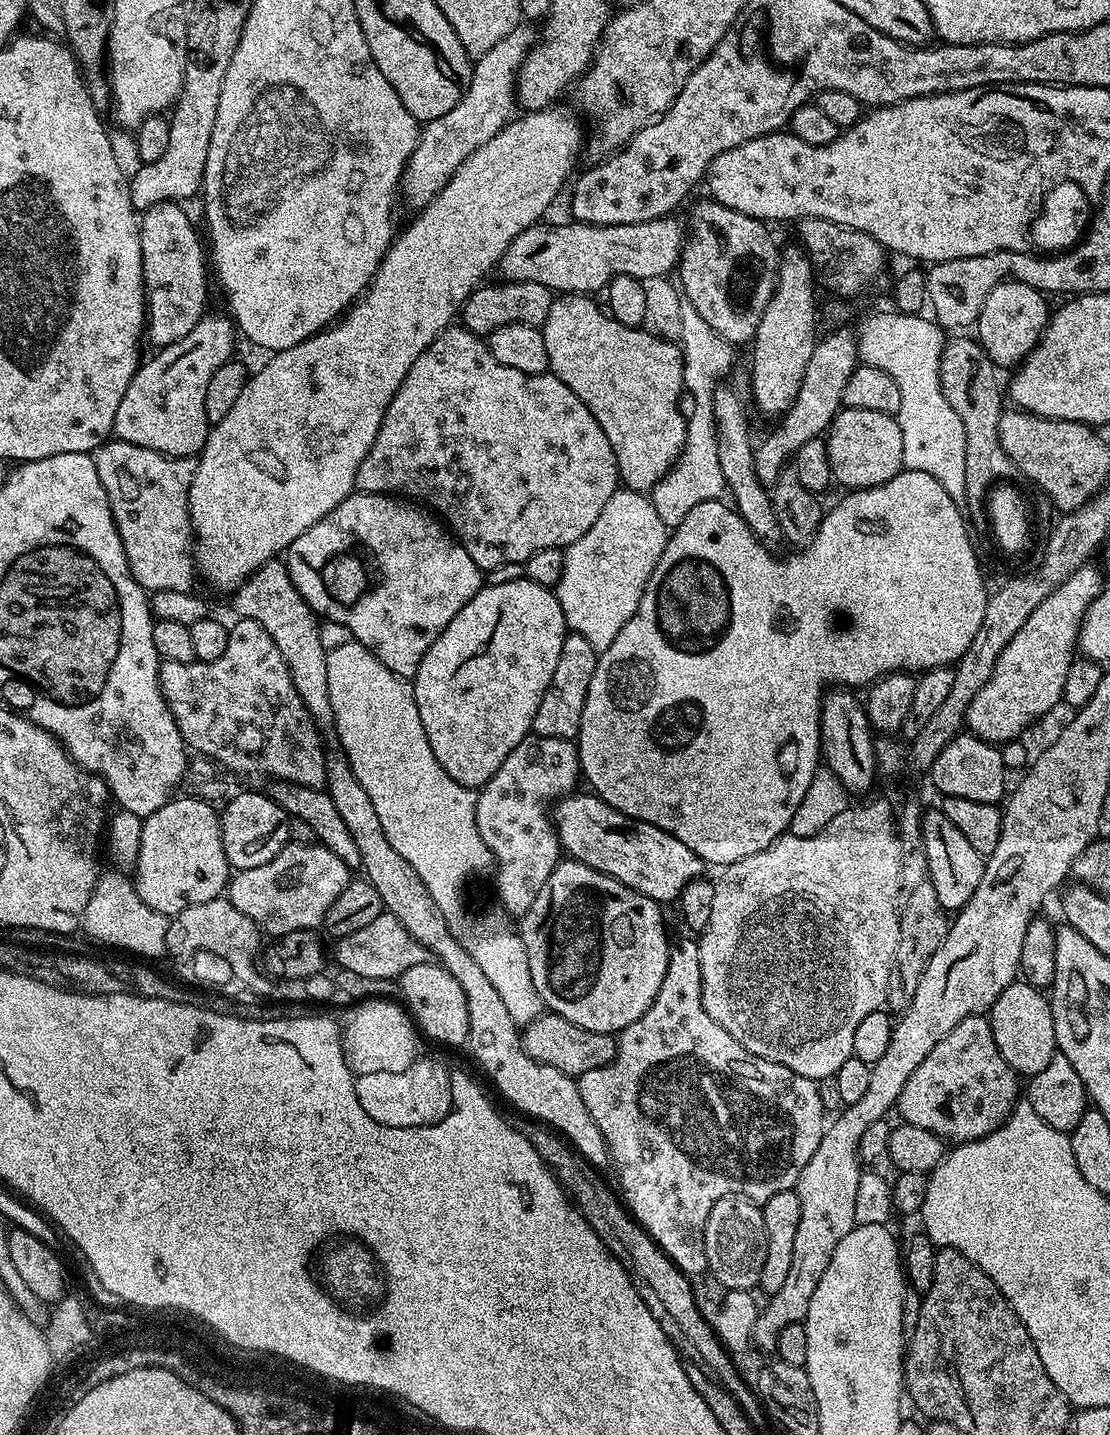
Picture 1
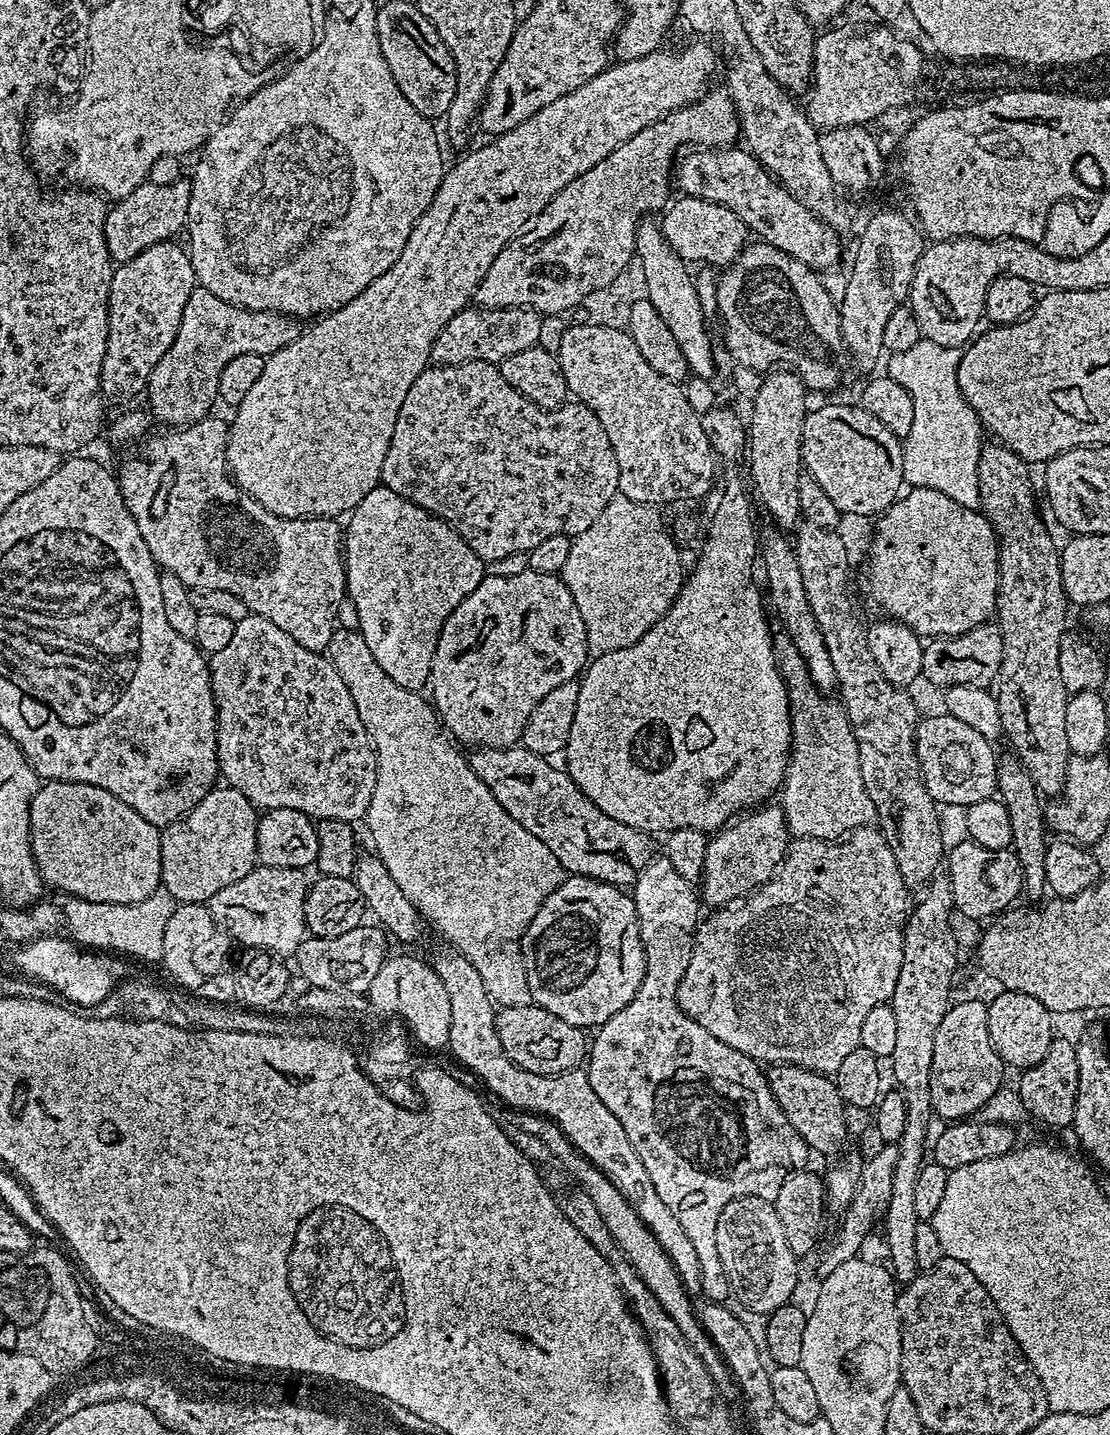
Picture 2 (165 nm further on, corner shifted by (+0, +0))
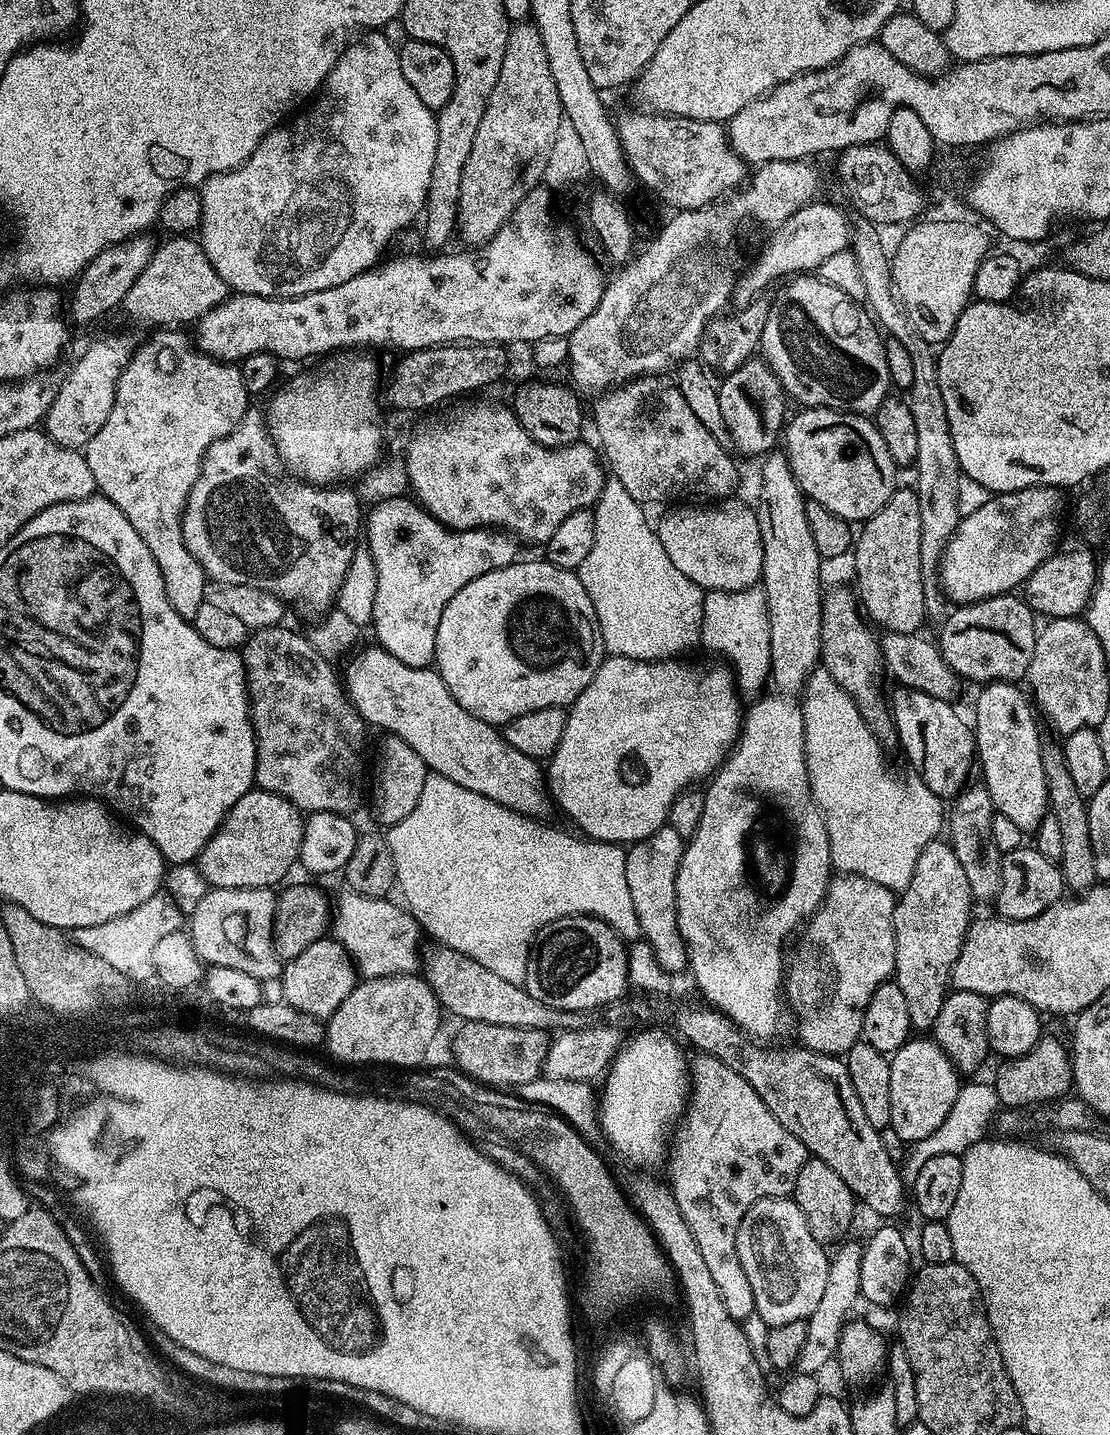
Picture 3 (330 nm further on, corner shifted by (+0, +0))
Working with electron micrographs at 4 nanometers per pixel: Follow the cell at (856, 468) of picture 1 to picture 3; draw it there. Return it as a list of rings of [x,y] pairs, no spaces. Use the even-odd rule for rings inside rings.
[[[804,408],[793,420],[791,417],[787,421],[782,432],[782,451],[805,497],[826,506],[826,510],[834,510],[834,514],[849,522],[863,522],[878,514],[898,487],[898,465],[890,458],[880,429],[868,416],[840,412],[836,408]]]

